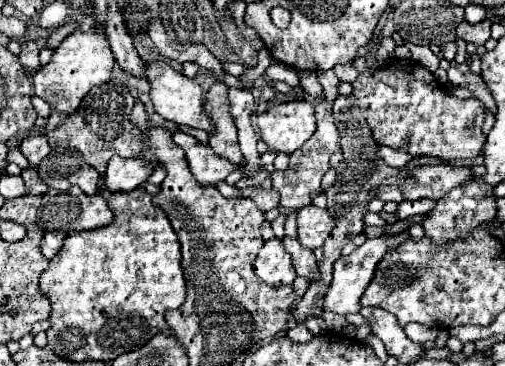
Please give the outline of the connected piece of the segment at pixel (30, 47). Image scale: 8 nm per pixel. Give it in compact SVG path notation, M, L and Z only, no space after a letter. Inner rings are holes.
M22 41L22 51L20 51L18 59L26 69L36 71L40 67L40 63L38 63L38 45L34 41Z

